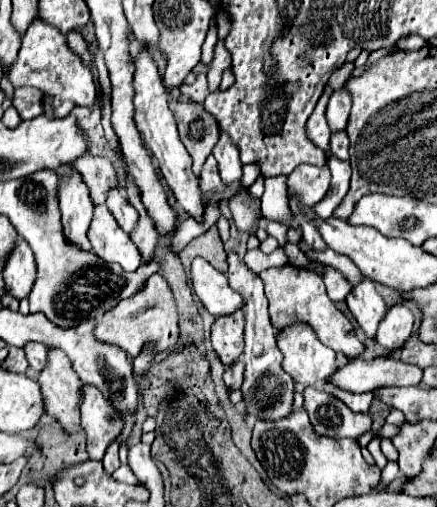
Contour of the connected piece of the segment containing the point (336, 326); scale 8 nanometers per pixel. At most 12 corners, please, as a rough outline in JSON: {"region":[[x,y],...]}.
{"region":[[304,267],[264,269],[276,338],[306,323],[330,349],[362,357],[352,323]]}

